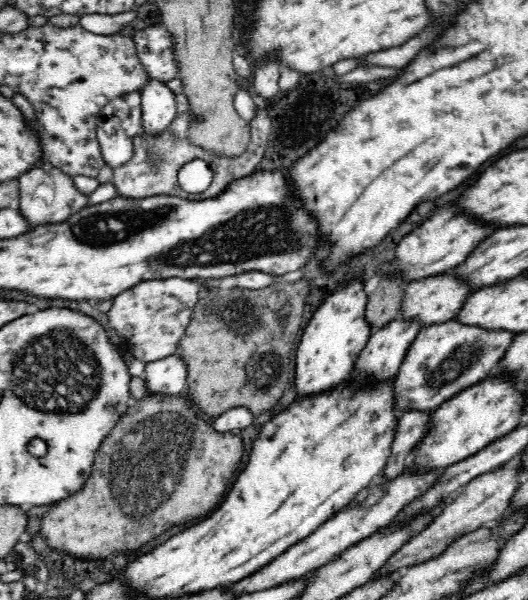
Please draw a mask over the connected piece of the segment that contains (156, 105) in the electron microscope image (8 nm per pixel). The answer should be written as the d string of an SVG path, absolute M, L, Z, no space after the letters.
M149 77L141 92L142 122L147 134L162 133L177 115L176 94L166 82Z

